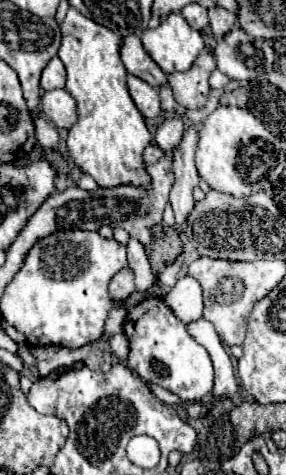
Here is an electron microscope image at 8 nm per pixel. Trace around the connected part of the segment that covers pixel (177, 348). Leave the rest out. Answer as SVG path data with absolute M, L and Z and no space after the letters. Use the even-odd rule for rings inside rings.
M146 297L142 303L138 303L124 321L124 333L130 341L130 355L128 355L128 367L140 375L146 383L156 383L172 393L176 393L182 401L200 401L204 399L212 387L214 387L214 369L208 351L200 347L186 331L184 323L174 315L174 311L160 299L160 297Z

